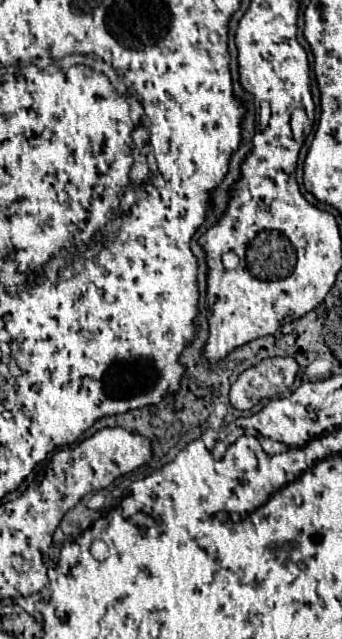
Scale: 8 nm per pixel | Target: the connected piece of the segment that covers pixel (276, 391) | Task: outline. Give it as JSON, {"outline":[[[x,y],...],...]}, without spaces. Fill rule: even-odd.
{"outline":[[[291,356],[267,358],[257,366],[239,374],[231,386],[231,406],[237,410],[249,410],[263,398],[275,398],[285,392],[299,370],[299,364]]]}

